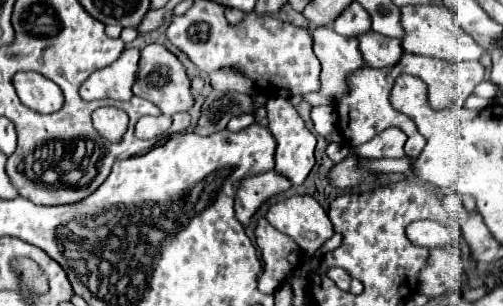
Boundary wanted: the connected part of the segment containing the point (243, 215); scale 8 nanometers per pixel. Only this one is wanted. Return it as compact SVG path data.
M269 171L269 173L263 173L263 175L257 175L257 177L251 177L251 179L245 179L237 191L237 197L235 197L235 213L237 213L237 219L247 225L251 221L251 217L257 213L257 209L271 197L287 191L291 187L291 183L277 175L275 171Z

